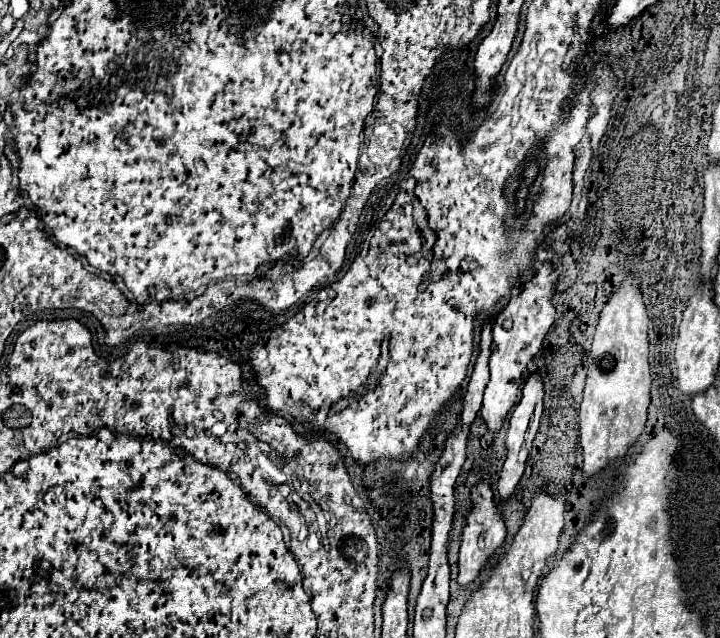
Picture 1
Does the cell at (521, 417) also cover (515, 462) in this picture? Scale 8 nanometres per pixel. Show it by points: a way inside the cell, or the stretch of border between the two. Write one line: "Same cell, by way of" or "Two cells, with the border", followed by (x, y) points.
Same cell, by way of (514, 462)

